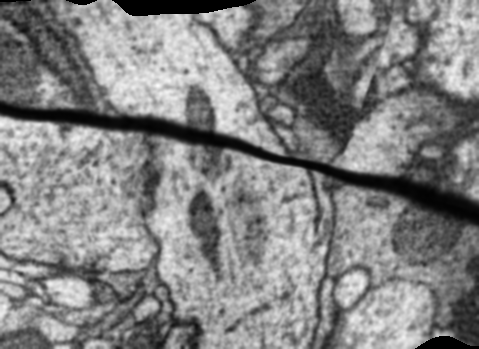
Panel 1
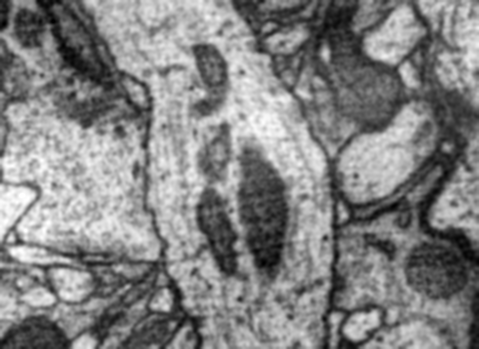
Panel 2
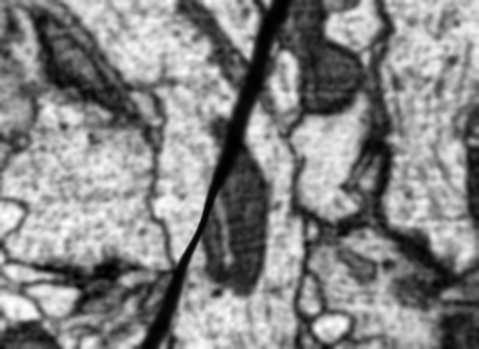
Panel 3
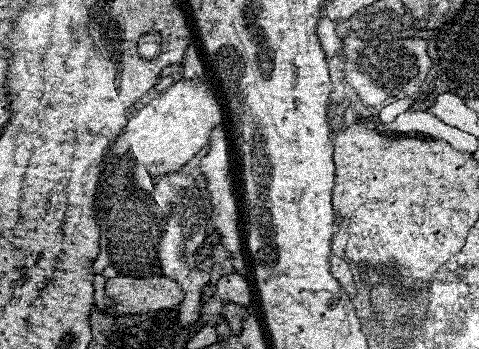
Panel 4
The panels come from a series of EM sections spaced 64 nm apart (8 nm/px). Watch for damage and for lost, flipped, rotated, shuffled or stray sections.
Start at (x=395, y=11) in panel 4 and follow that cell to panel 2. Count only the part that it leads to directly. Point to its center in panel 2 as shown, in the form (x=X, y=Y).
(x=150, y=334)

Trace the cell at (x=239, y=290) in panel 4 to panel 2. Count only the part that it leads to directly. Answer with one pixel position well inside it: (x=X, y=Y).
(x=290, y=39)

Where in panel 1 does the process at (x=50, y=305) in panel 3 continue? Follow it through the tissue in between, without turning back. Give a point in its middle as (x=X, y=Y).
(x=72, y=292)

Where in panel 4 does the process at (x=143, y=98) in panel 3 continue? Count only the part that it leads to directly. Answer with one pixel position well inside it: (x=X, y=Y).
(x=340, y=270)

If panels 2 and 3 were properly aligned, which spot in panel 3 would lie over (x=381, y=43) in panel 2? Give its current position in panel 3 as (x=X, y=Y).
(x=351, y=30)

